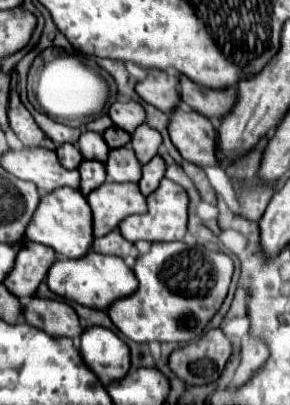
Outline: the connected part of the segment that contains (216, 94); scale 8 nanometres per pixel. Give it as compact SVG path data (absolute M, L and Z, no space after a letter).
M179 75L179 97L189 107L199 111L207 119L215 121L215 119L221 119L221 115L227 115L227 111L231 111L237 99L237 91L235 87L209 89L199 83L193 83L185 75Z

